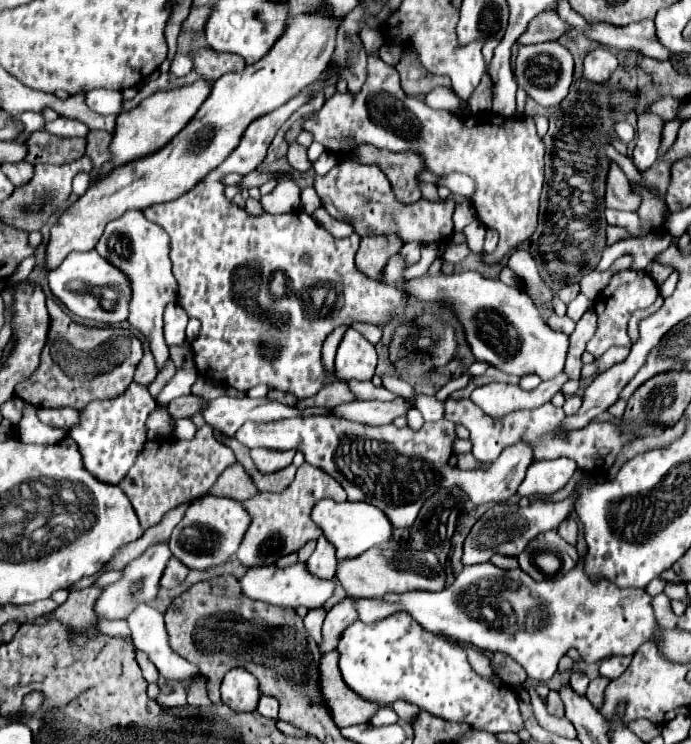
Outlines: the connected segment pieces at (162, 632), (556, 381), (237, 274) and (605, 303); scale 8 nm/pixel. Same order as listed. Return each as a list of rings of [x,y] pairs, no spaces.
[[[141,606],[133,610],[127,618],[129,628],[133,632],[133,642],[137,650],[143,650],[165,676],[165,680],[191,680],[197,676],[197,668],[183,660],[169,644],[169,634],[165,628],[165,614],[151,608]]]
[[[561,372],[553,380],[541,382],[533,392],[525,392],[513,384],[485,384],[473,390],[471,400],[491,418],[503,418],[517,410],[541,408],[545,402],[551,402],[555,392],[567,382],[567,376]]]
[[[313,82],[281,108],[253,120],[247,126],[239,146],[193,190],[189,190],[177,200],[153,204],[143,212],[147,220],[159,224],[169,234],[169,256],[173,262],[173,274],[179,284],[179,304],[183,306],[189,318],[201,320],[201,332],[191,344],[195,354],[193,360],[199,374],[203,372],[211,380],[219,380],[243,392],[257,384],[265,384],[269,388],[289,392],[299,400],[317,394],[321,388],[337,380],[333,372],[325,370],[321,360],[321,346],[333,328],[341,324],[353,324],[353,318],[383,328],[393,320],[401,320],[407,308],[407,298],[403,296],[403,292],[399,292],[395,286],[385,286],[381,282],[371,280],[355,266],[355,254],[359,248],[357,234],[351,234],[347,238],[335,238],[323,226],[319,226],[305,210],[279,216],[251,216],[243,208],[229,202],[223,194],[223,176],[235,170],[255,170],[265,158],[267,146],[271,144],[281,124],[301,104],[305,104],[309,100],[309,94],[317,88],[319,82]]]
[[[623,270],[623,272],[615,274],[611,278],[611,282],[607,284],[607,288],[597,298],[595,314],[597,314],[599,326],[597,326],[595,336],[587,344],[587,352],[591,352],[595,358],[599,358],[611,346],[627,346],[629,348],[633,344],[631,338],[627,336],[627,320],[629,320],[629,316],[639,308],[649,308],[655,302],[657,296],[659,296],[659,288],[657,288],[655,280],[647,272],[643,272],[643,270],[639,270],[639,272]]]

